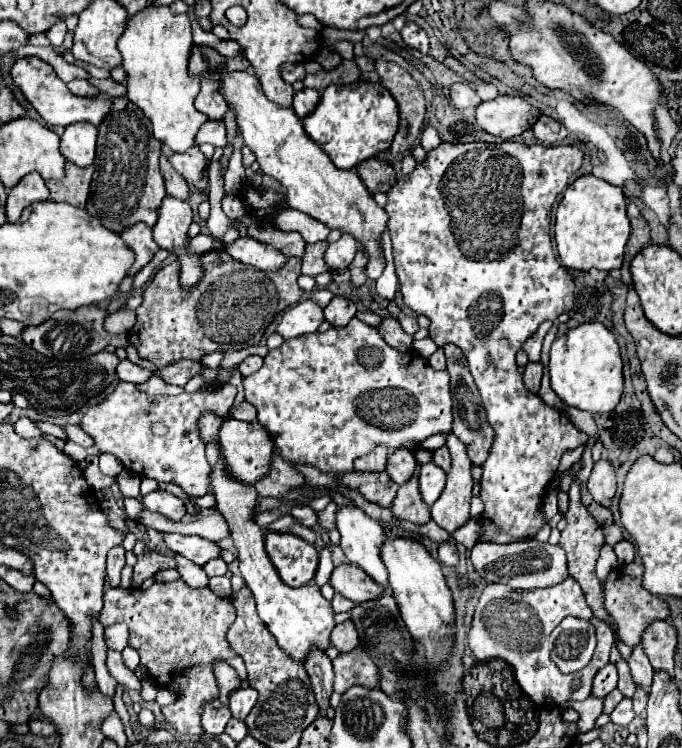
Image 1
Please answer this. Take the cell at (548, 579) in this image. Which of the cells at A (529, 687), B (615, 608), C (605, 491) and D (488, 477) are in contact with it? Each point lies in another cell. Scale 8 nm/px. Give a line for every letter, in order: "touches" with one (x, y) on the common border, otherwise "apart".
A: touches (542, 587)
B: apart
C: apart
D: touches (505, 542)

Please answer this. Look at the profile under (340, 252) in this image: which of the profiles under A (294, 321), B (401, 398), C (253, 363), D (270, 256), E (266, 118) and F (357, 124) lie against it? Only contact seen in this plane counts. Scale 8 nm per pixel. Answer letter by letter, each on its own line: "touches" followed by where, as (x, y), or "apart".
A: apart
B: apart
C: apart
D: apart
E: touches (353, 236)
F: apart

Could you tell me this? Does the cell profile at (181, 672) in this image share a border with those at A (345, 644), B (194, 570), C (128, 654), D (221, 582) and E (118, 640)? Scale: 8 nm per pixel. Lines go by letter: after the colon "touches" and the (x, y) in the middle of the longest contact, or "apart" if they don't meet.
A: apart
B: touches (190, 585)
C: touches (137, 653)
D: touches (218, 594)
E: touches (127, 627)

